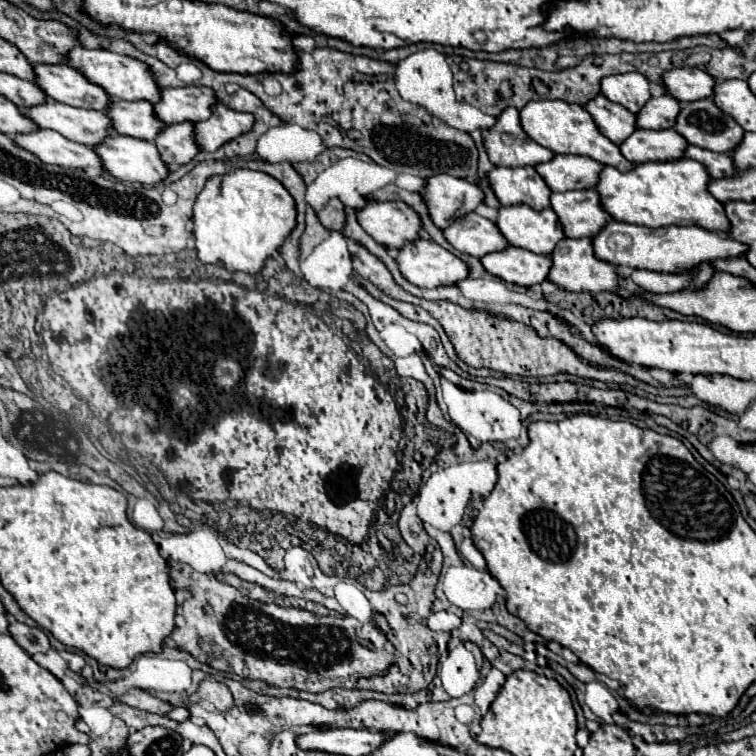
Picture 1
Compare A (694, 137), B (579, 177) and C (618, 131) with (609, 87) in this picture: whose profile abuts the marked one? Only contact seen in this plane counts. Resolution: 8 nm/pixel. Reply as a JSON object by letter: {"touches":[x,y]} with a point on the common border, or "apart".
{"A":"apart","B":"apart","C":{"touches":[617,103]}}

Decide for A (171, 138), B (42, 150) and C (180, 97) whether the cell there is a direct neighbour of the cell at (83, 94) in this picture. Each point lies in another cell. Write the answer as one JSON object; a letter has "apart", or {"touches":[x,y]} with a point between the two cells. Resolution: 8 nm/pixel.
{"A":"apart","B":"apart","C":"apart"}

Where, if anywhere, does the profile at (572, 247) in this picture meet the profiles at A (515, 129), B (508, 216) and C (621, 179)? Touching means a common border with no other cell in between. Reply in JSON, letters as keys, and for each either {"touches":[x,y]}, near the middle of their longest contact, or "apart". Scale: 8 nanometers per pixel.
{"A":"apart","B":{"touches":[556,245]},"C":"apart"}

